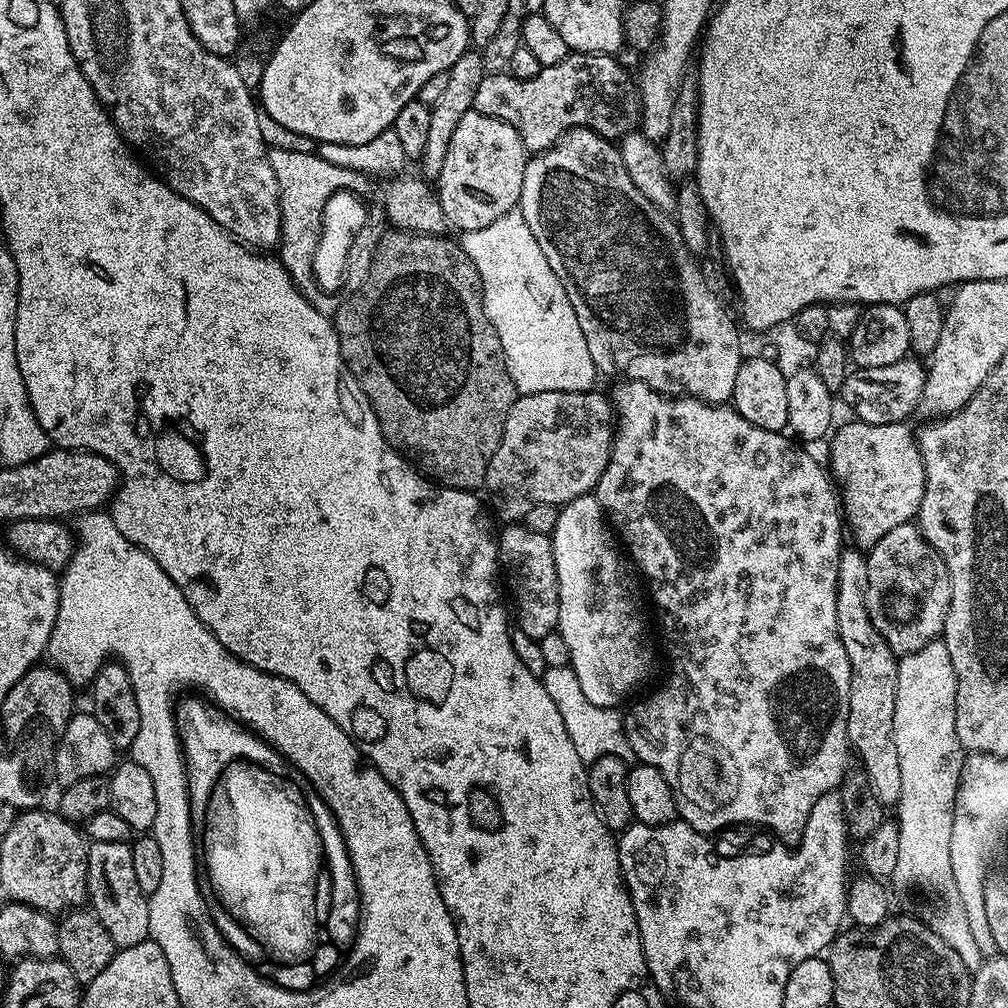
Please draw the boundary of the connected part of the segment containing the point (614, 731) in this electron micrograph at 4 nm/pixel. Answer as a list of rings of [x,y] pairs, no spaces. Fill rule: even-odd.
[[[569,666],[567,668],[546,668],[542,677],[546,694],[550,694],[554,706],[558,706],[558,714],[562,714],[562,723],[566,726],[566,734],[570,734],[570,742],[574,742],[574,750],[578,750],[578,758],[584,764],[593,764],[603,756],[617,756],[622,762],[631,765],[636,760],[634,750],[624,733],[624,718],[616,708],[594,706],[586,694],[582,694],[582,686],[578,686],[578,674]]]

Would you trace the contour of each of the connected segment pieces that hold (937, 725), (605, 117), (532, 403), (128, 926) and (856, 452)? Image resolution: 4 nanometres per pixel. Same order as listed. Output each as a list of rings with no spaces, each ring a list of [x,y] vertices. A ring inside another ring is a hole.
[[[943,639],[932,640],[916,652],[905,652],[899,657],[898,695],[894,698],[894,746],[898,746],[902,794],[899,802],[894,805],[894,819],[898,826],[898,866],[894,866],[891,883],[896,883],[900,888],[925,888],[944,903],[944,908],[933,910],[930,927],[944,939],[950,950],[954,950],[954,954],[958,954],[958,958],[962,958],[968,971],[976,973],[986,958],[982,950],[978,950],[966,919],[966,910],[962,910],[958,902],[958,889],[955,888],[954,878],[950,874],[950,829],[954,823],[954,798],[966,753],[958,742],[956,675]]]
[[[569,51],[562,62],[541,68],[538,74],[534,74],[534,78],[519,80],[507,70],[489,72],[482,78],[482,82],[478,82],[478,94],[474,94],[472,107],[490,118],[498,118],[514,126],[525,149],[532,154],[553,148],[571,128],[590,128],[607,140],[619,141],[627,132],[637,131],[640,123],[640,94],[633,77],[632,80],[628,77],[627,70],[616,59],[612,54]]]
[[[598,390],[590,392],[578,391],[540,391],[538,394],[522,394],[517,397],[514,406],[511,407],[510,414],[506,418],[506,426],[503,428],[502,442],[499,443],[498,450],[495,451],[491,465],[487,467],[487,478],[485,480],[486,492],[492,498],[492,504],[496,508],[497,514],[504,520],[503,523],[515,523],[521,521],[533,507],[542,505],[554,505],[563,507],[574,498],[589,495],[596,487],[606,466],[609,464],[609,455],[612,452],[612,440],[615,436],[615,409],[611,399]]]
[[[98,842],[88,844],[88,899],[90,911],[106,926],[106,934],[114,938],[117,949],[138,946],[138,942],[149,939],[150,910],[149,893],[138,886],[134,875],[134,854],[131,843]]]
[[[857,418],[852,422],[841,428],[839,425],[831,433],[830,472],[842,493],[842,516],[847,531],[850,536],[852,531],[857,540],[853,541],[867,550],[876,545],[882,534],[894,530],[894,526],[911,524],[919,517],[926,474],[920,445],[907,423],[872,427]]]

